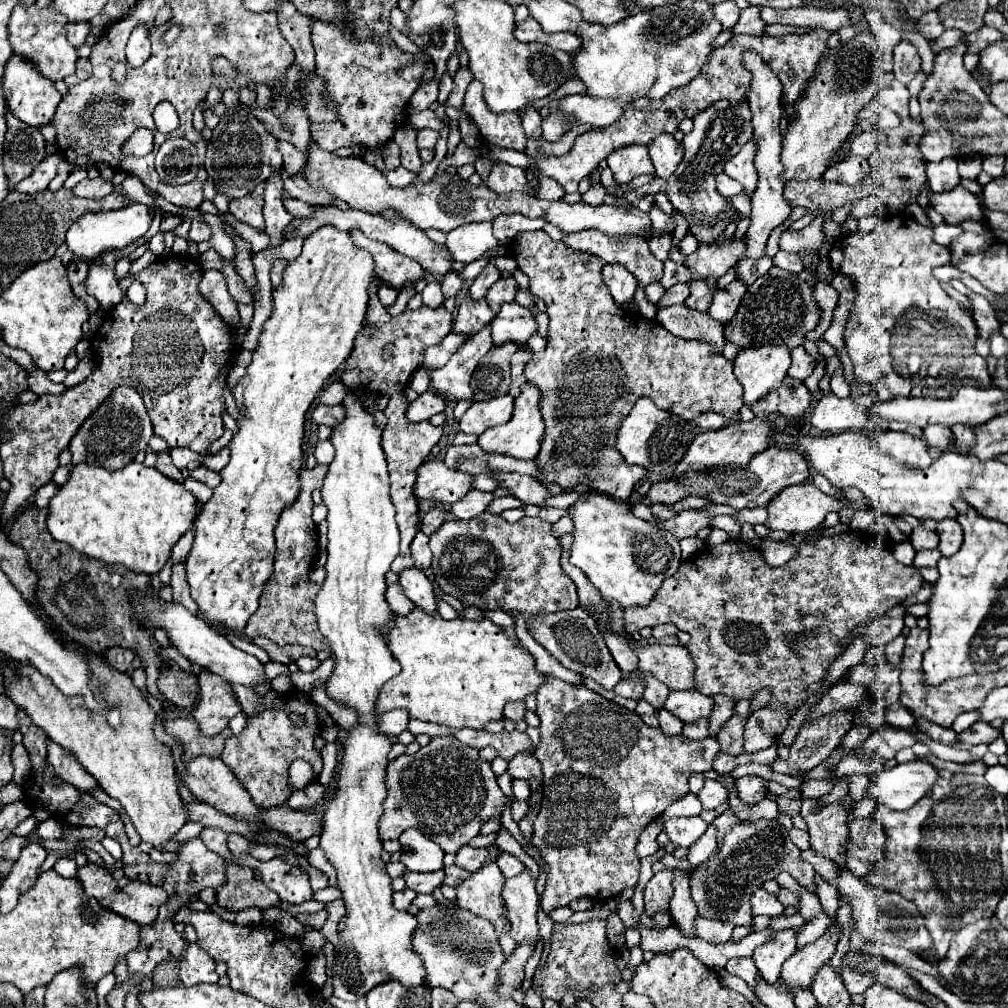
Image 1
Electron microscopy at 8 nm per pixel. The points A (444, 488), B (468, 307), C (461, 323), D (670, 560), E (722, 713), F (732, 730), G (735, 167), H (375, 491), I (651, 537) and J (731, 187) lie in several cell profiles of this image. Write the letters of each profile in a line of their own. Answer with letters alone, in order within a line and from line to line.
A
B C
D I
E
F
G
H
J

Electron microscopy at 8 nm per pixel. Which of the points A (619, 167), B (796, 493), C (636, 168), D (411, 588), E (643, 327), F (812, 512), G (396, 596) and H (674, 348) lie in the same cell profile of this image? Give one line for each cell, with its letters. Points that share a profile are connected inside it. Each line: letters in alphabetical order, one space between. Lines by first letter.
A C
B F
D
E H
G

